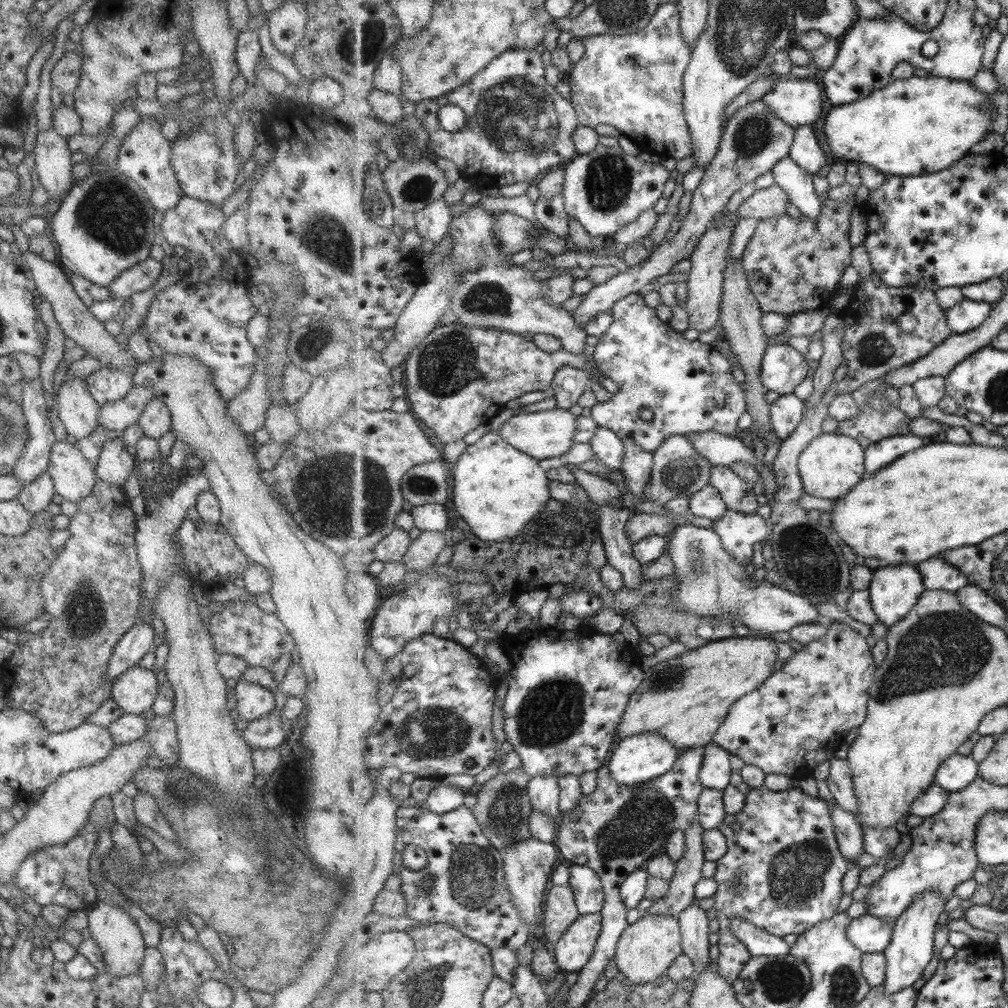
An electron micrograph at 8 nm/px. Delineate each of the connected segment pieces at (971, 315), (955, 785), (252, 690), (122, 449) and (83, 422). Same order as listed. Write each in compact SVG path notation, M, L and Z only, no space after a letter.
M965 299L957 306L949 309L948 324L954 333L965 334L979 328L988 320L994 304L988 302L975 302Z
M958 752L948 758L937 771L936 784L950 793L967 789L979 776L979 763Z
M239 678L231 692L236 702L232 714L236 718L246 721L257 720L275 708L273 693L263 686Z
M121 437L105 438L98 462L94 466L96 479L122 487L134 470L136 462L132 450L125 446L125 441Z
M65 377L56 394L55 409L66 434L76 440L96 430L100 406L89 394L86 378Z

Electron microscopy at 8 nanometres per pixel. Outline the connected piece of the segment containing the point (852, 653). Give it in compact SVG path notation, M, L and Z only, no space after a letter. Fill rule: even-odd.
M834 621L829 626L827 635L821 640L808 645L797 645L797 653L787 660L787 663L769 677L759 690L741 697L732 706L725 724L717 730L714 742L725 748L731 755L741 758L747 765L755 765L765 771L765 774L777 773L790 776L792 779L813 776L819 764L831 760L831 774L827 782L839 805L849 812L859 810L859 799L855 795L853 771L843 764L833 752L839 744L843 744L843 732L860 727L868 717L868 704L871 701L871 685L877 673L878 666L874 652L867 642L867 637L861 636L851 626Z

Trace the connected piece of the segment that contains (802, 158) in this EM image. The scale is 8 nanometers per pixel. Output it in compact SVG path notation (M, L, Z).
M810 125L796 129L796 138L791 146L790 156L801 168L814 176L831 164Z

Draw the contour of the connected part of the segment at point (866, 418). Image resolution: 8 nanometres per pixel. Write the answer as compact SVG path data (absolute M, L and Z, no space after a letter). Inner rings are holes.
M869 382L853 392L853 398L859 402L861 413L847 421L841 421L837 433L856 438L866 449L884 438L910 434L909 424L913 418L900 408L900 389L889 386L884 392L891 401L891 408L887 412L879 412L869 406L869 395L881 388L883 386L874 386L873 382Z

